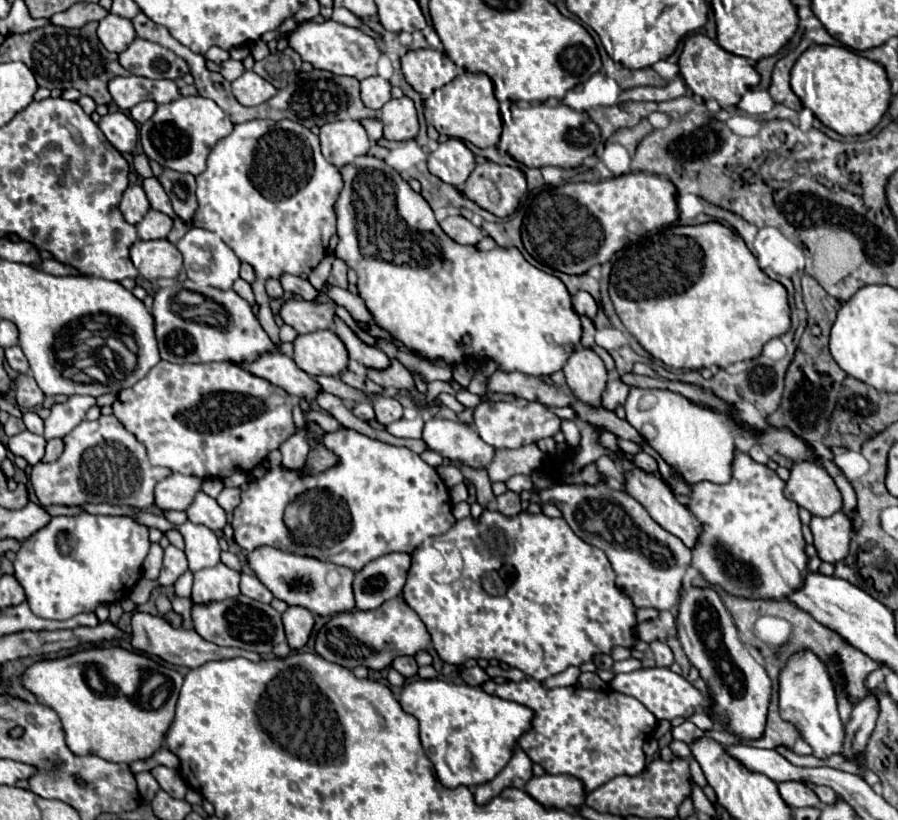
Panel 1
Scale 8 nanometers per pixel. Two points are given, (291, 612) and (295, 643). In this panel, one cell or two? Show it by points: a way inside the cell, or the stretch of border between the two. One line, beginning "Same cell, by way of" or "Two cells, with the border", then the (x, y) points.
Same cell, by way of (295, 642)

